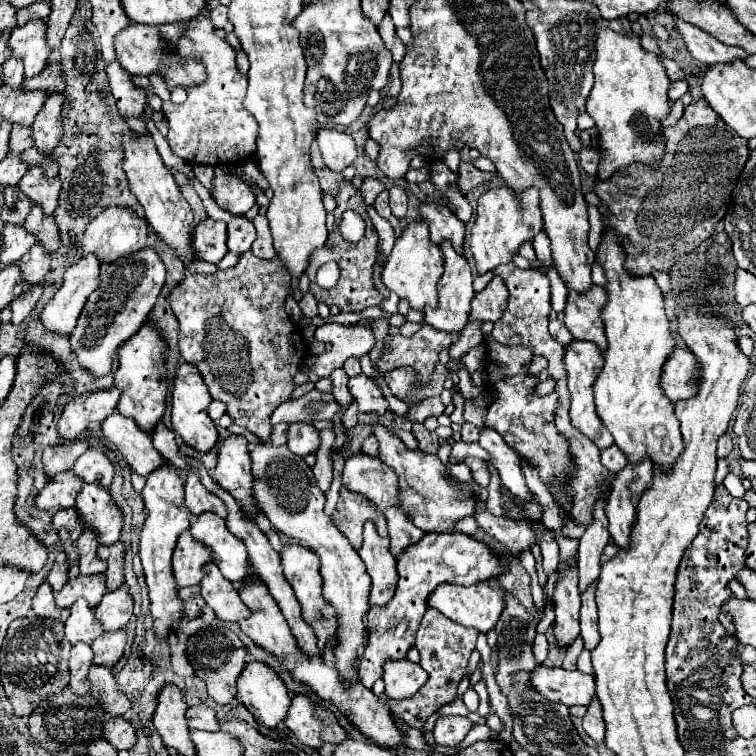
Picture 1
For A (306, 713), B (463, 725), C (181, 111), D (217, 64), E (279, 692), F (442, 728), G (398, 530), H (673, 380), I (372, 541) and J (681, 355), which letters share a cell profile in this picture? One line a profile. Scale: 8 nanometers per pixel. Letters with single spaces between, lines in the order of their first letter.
A
B F
C D
E
G
H J
I

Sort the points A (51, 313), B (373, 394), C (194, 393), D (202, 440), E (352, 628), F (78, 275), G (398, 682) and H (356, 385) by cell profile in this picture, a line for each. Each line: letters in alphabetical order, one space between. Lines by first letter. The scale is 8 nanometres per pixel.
A F
B H
C D
E
G

